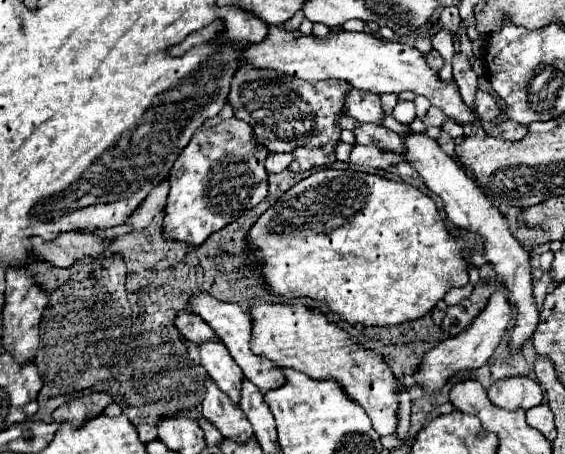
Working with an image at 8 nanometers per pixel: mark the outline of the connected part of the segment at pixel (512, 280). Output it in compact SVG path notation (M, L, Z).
M408 131L406 135L402 135L404 147L406 151L402 153L404 161L408 161L418 175L422 177L424 185L442 197L444 201L444 209L446 209L446 217L462 229L474 231L484 239L484 255L488 259L488 263L494 265L496 273L498 273L498 281L504 281L504 285L508 285L510 297L512 297L512 305L518 307L518 317L516 317L516 325L510 333L510 345L512 351L518 351L522 347L522 343L526 339L532 337L536 321L538 321L538 309L534 303L534 295L532 295L532 275L530 275L530 257L528 251L514 239L514 235L510 233L508 221L498 213L496 207L492 207L492 203L486 199L486 195L476 187L476 183L468 177L468 173L456 165L456 161L452 157L448 157L442 147L438 145L436 139L430 139L426 133L414 133Z

